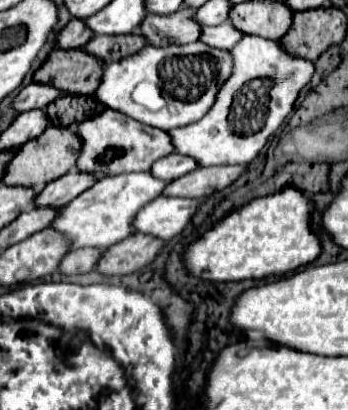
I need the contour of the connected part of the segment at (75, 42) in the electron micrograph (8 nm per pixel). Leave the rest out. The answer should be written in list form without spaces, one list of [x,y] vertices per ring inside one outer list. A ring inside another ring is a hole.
[[[73,17],[59,33],[57,37],[57,49],[81,49],[89,43],[93,37],[93,31],[85,25],[83,19]]]

